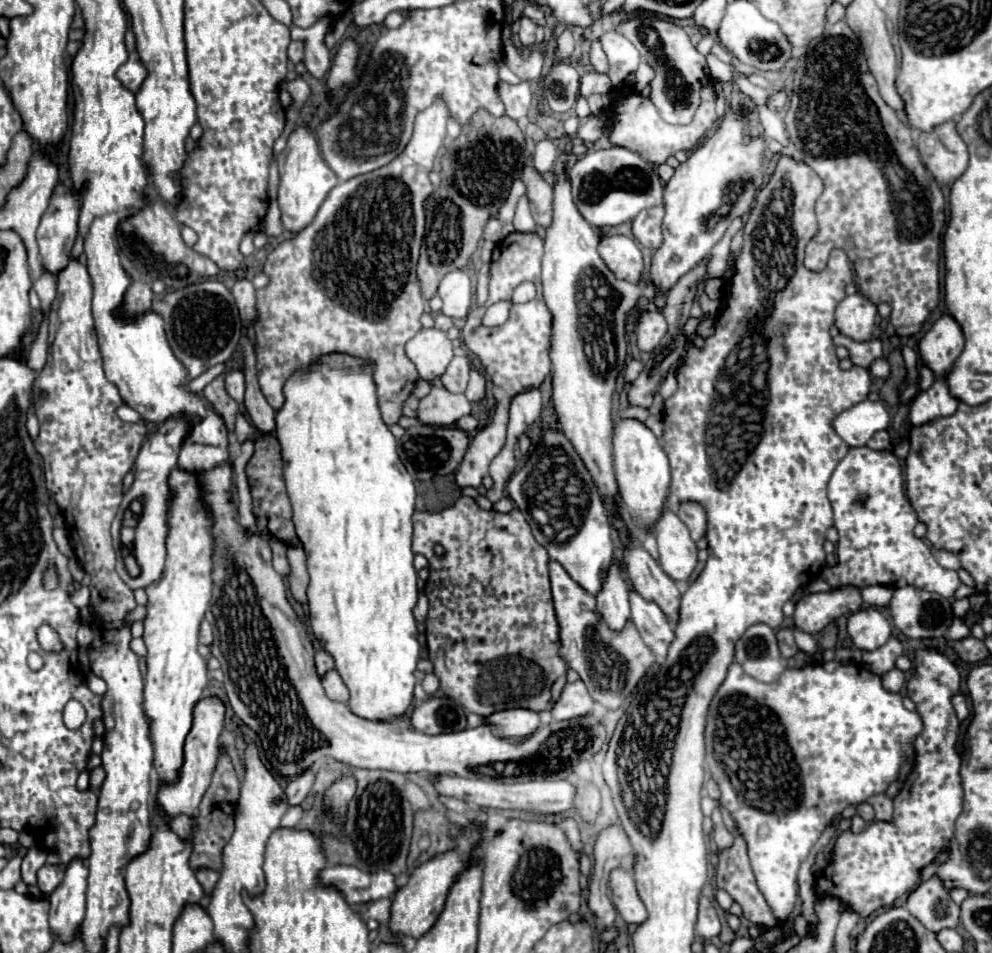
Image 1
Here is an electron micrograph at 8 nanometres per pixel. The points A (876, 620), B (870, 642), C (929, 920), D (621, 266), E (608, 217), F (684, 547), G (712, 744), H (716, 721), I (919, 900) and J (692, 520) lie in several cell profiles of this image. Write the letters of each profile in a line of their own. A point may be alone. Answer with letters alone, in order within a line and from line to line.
A B
C I
D
E
F
G H
J

